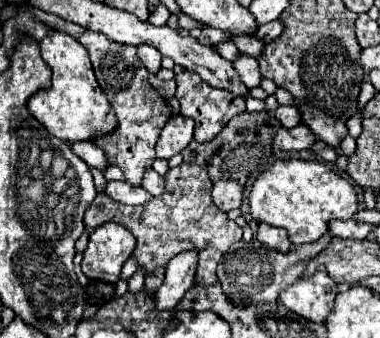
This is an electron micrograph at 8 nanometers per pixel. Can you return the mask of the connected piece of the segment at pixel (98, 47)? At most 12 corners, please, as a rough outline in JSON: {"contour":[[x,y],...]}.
{"contour":[[90,30],[96,80],[118,118],[92,142],[138,186],[172,112],[136,46]]}

